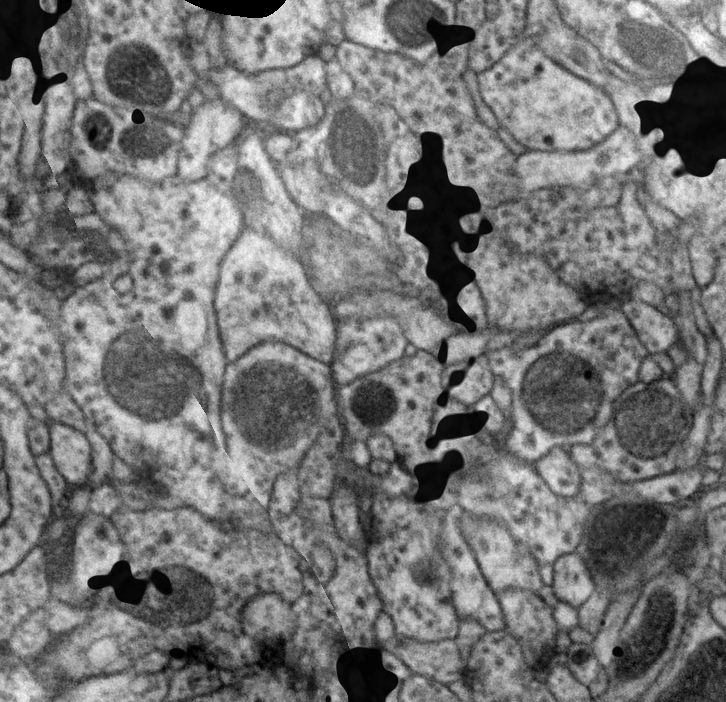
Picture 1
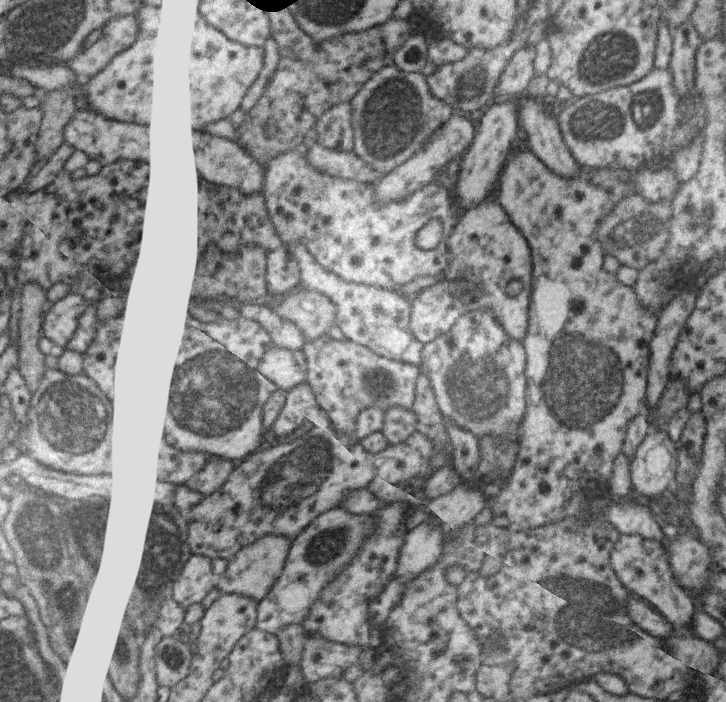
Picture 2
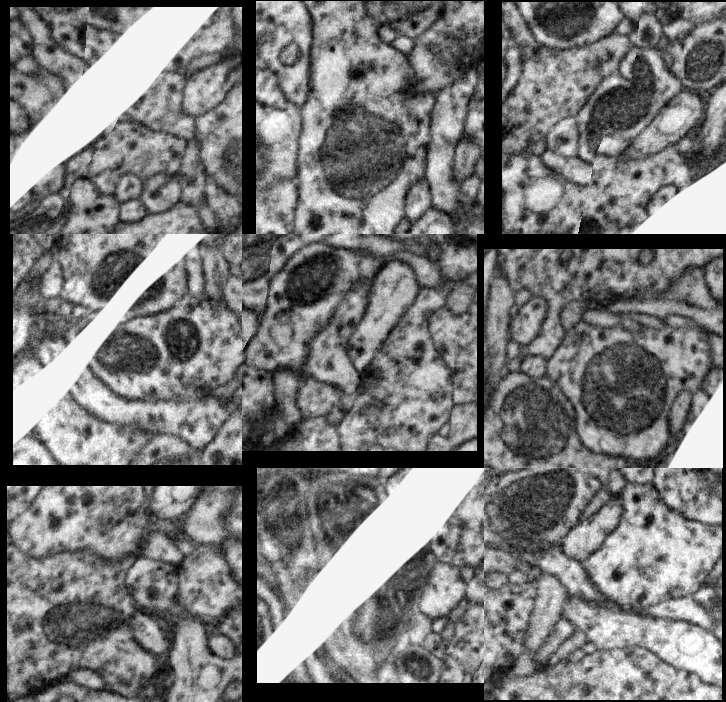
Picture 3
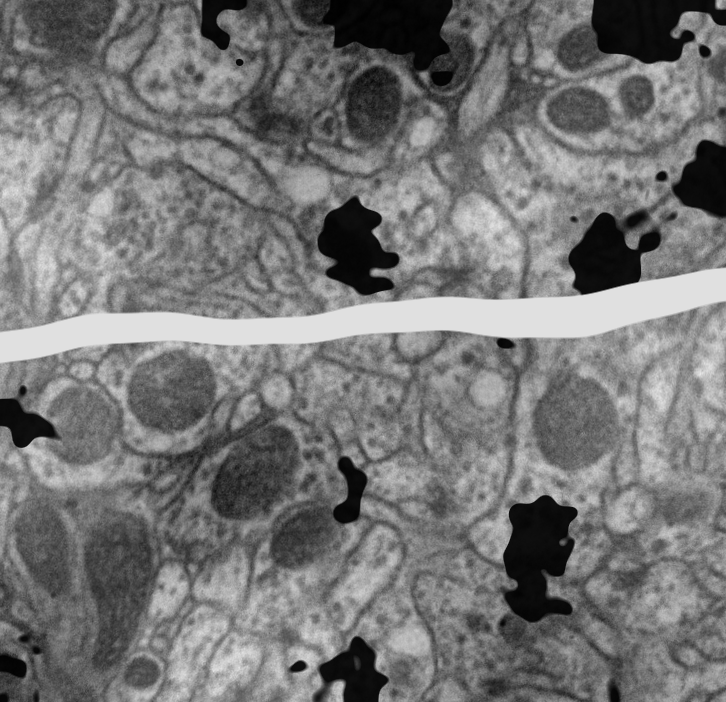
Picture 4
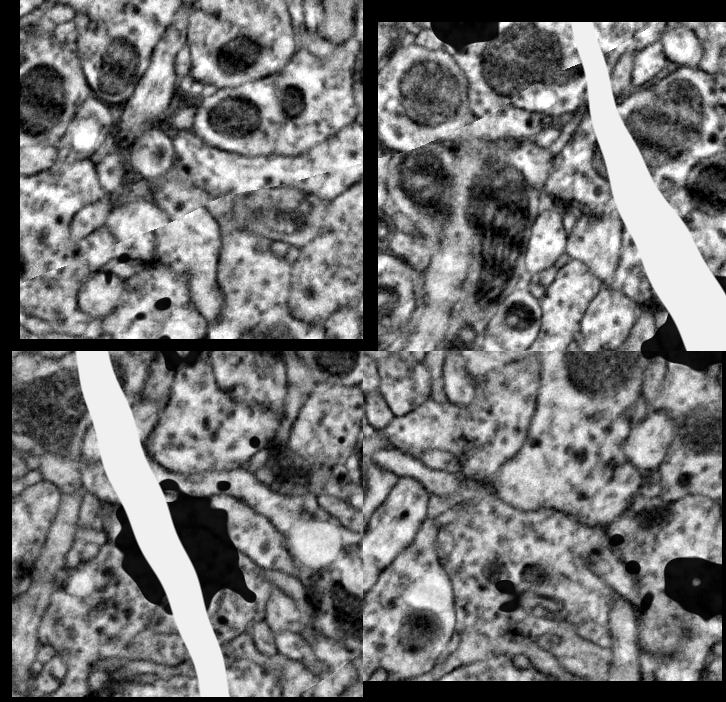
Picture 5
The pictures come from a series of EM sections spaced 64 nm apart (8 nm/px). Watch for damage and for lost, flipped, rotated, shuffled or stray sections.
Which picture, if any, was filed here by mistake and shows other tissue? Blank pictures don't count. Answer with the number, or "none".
none

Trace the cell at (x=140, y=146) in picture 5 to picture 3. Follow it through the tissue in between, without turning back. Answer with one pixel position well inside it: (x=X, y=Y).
(x=364, y=135)

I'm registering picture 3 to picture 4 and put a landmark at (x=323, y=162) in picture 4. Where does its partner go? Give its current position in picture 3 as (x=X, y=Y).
(x=559, y=172)

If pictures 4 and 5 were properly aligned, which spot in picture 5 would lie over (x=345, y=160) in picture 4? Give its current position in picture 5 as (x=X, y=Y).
(x=355, y=519)

